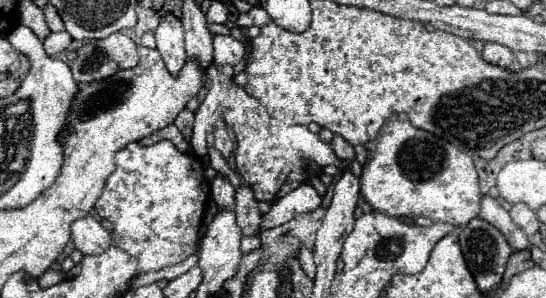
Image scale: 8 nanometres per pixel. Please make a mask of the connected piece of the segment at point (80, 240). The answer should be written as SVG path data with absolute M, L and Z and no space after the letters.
M84 216L72 224L72 242L82 254L102 254L112 244L112 236L94 216Z

